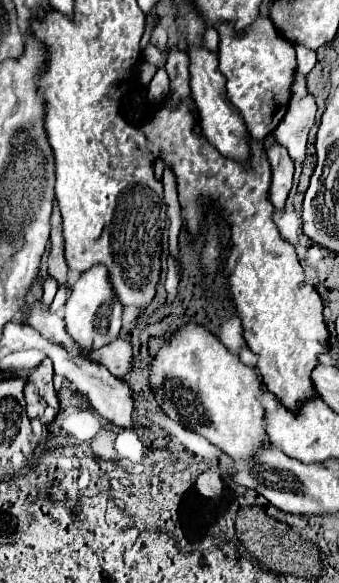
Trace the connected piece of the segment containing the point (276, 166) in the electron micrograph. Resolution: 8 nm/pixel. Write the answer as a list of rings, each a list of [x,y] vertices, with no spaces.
[[[273,143],[267,147],[267,157],[273,169],[273,183],[271,183],[271,203],[275,205],[277,211],[283,211],[285,199],[289,195],[289,189],[293,185],[293,173],[295,165],[293,159],[289,157],[287,149],[279,143]]]

